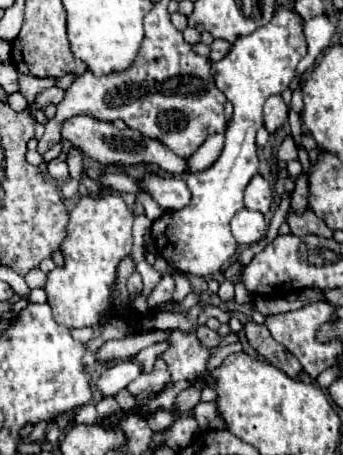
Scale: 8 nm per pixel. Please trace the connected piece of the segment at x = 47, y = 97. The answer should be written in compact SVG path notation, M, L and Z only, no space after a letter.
M48 88L44 92L40 92L30 104L28 104L28 110L44 110L48 104L60 104L64 98L64 90L58 90L58 88Z

